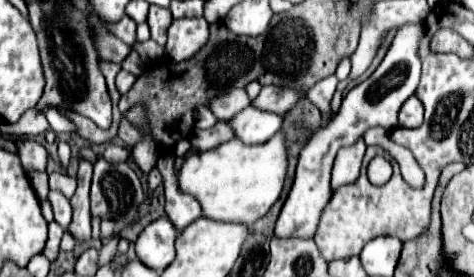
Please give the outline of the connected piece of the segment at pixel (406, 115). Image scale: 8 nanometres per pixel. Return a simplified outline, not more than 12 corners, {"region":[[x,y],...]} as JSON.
{"region":[[411,95],[399,111],[401,127],[423,123],[423,105]]}

